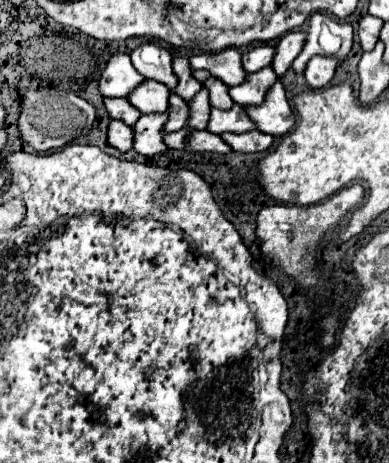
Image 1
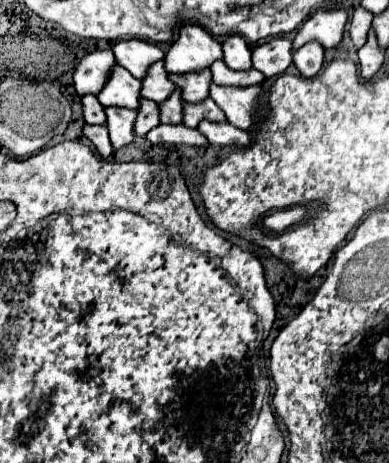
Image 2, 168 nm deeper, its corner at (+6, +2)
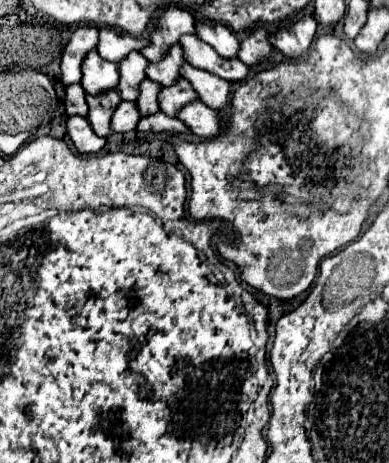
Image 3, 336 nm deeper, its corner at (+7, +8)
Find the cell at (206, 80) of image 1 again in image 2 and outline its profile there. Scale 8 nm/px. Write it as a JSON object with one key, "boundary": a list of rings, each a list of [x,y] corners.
{"boundary":[[[210,70],[186,72],[186,74],[170,74],[170,82],[174,82],[182,90],[182,98],[186,102],[202,102],[208,96],[208,86],[212,82]]]}

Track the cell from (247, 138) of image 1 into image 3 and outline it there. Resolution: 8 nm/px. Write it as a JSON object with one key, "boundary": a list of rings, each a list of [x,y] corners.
{"boundary":[[[199,100],[193,102],[193,104],[187,104],[179,114],[177,118],[181,122],[185,122],[193,134],[197,134],[199,138],[213,138],[213,136],[219,136],[221,130],[223,130],[223,120],[221,120],[221,114],[217,110],[211,110],[209,106],[201,104]]]}

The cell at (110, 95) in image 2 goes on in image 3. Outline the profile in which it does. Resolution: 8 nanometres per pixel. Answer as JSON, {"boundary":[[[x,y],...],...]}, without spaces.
{"boundary":[[[97,50],[89,52],[89,56],[85,56],[85,64],[83,64],[83,80],[81,86],[85,88],[87,94],[101,94],[101,92],[109,92],[115,90],[119,86],[119,68],[113,62],[103,60]]]}

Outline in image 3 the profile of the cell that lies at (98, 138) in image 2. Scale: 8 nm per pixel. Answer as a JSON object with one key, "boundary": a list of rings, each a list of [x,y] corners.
{"boundary":[[[69,116],[67,120],[67,134],[75,142],[75,148],[81,154],[95,154],[105,146],[105,138],[97,136],[89,124],[87,118],[83,116]]]}

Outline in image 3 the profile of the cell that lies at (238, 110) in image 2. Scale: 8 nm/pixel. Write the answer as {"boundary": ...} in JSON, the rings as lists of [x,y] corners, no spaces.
{"boundary":[[[191,64],[183,66],[181,74],[183,74],[183,78],[187,78],[193,84],[193,88],[199,94],[199,100],[203,104],[207,104],[213,110],[221,110],[227,106],[227,96],[231,96],[231,88],[233,88],[233,84],[229,80],[217,78],[215,74],[209,74]]]}

